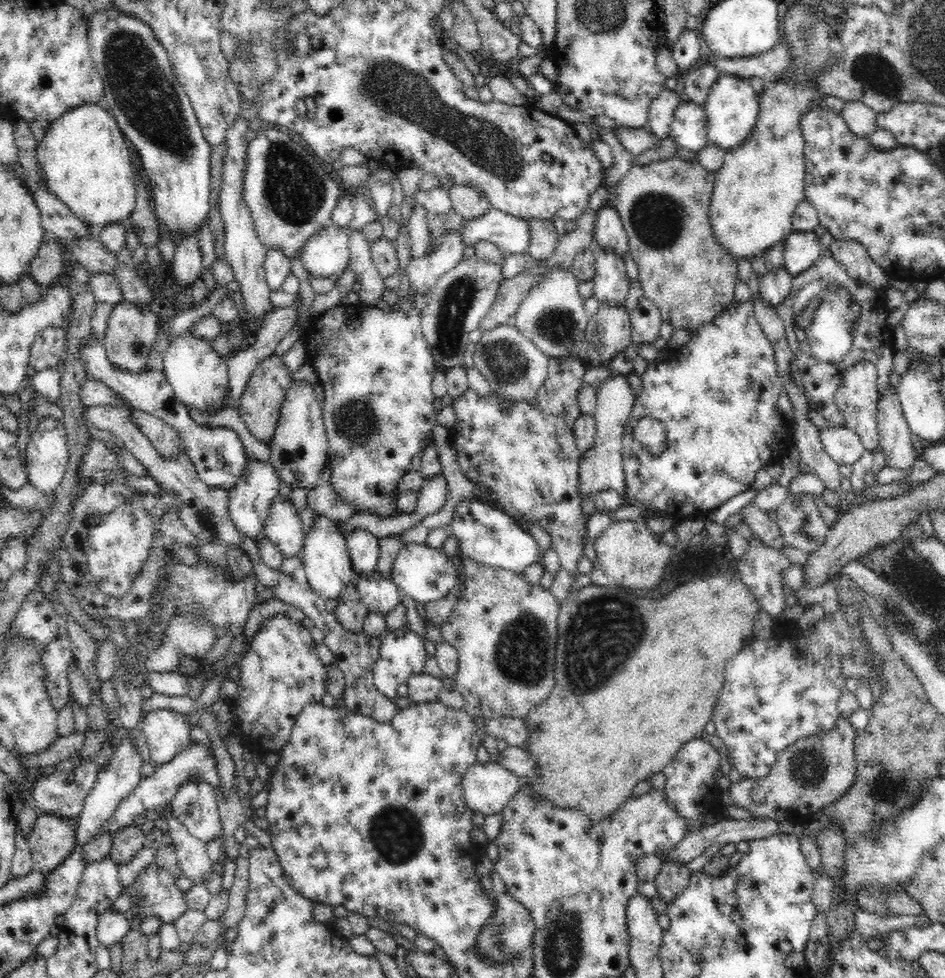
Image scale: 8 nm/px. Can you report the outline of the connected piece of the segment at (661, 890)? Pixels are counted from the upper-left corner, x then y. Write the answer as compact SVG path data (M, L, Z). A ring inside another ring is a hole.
M666 864L660 869L660 873L654 880L657 887L657 896L660 896L667 904L677 898L687 887L691 880L691 873L687 864Z

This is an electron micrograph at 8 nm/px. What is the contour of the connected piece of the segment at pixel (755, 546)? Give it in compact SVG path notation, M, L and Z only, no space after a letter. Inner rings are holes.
M756 536L748 541L748 548L741 560L734 562L740 580L752 591L760 606L772 617L780 616L784 602L784 572L790 560L781 549L772 549Z

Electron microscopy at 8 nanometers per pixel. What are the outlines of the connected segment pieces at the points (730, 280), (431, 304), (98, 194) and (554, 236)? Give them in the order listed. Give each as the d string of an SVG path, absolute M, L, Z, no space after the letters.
M668 158L668 160L655 160L645 165L632 165L629 171L623 176L622 180L612 188L610 188L610 202L618 209L620 219L624 225L627 237L629 238L630 252L634 261L638 264L637 280L641 282L644 296L652 299L656 303L656 307L660 309L663 321L670 322L673 328L683 328L688 334L699 328L701 324L714 320L721 312L727 309L730 303L734 303L734 284L738 278L738 263L736 258L732 257L728 251L724 251L724 247L720 247L720 243L716 242L712 225L710 225L710 204L713 196L713 187L715 184L715 173L706 170L697 161L686 161L676 158Z
M462 259L450 272L440 276L436 284L425 294L426 305L421 310L421 327L434 362L446 369L464 365L466 346L471 344L468 334L479 328L481 320L489 313L498 292L502 277L503 262Z
M99 103L81 104L52 120L45 130L42 141L36 144L36 162L40 163L40 171L49 192L95 231L106 225L127 223L136 200L137 181L132 167L135 159L126 145L122 129L110 111Z
M527 219L527 221L530 233L528 252L539 261L552 256L561 239L555 223L546 219Z

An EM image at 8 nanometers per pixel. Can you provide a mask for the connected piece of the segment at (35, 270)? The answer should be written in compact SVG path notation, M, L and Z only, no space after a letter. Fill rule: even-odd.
M44 238L38 254L31 258L28 272L37 283L40 283L42 291L56 282L62 273L64 260L60 242L58 239L45 242Z

